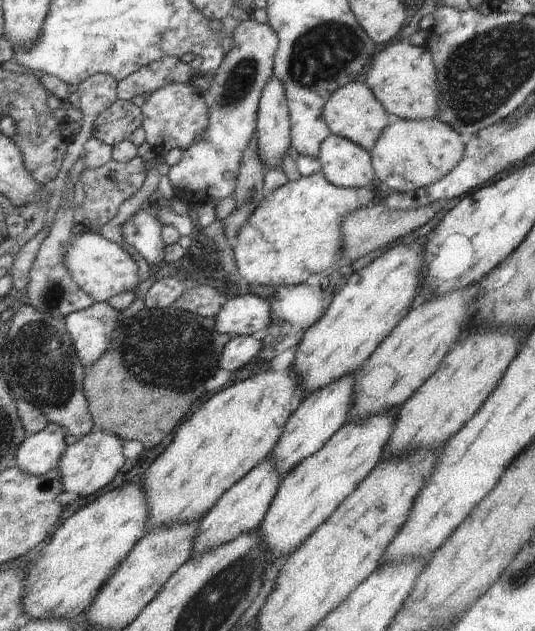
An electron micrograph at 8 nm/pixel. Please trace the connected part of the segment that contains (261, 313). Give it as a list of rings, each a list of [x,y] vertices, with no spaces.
[[[254,294],[230,296],[222,312],[215,316],[216,330],[236,336],[260,335],[270,324],[270,304]]]

